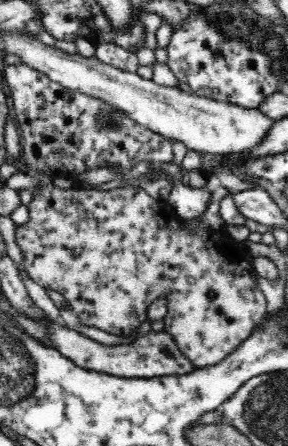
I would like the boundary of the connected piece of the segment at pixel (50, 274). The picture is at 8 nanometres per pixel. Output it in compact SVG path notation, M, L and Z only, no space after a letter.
M40 178L42 179L43 187L39 193L33 193L32 204L28 207L30 221L16 227L16 243L22 248L22 253L24 254L23 266L30 279L33 279L44 288L50 288L61 293L66 301L72 305L74 313L79 317L83 325L107 331L107 333L112 333L114 337L127 337L143 321L146 321L148 307L154 301L163 298L167 313L162 331L175 342L181 356L189 360L189 364L193 366L193 371L212 368L214 365L220 364L229 355L233 355L243 345L243 342L252 336L260 320L266 314L267 299L265 298L265 293L259 289L259 274L256 270L257 257L253 258L253 255L247 249L245 240L237 241L237 239L233 239L225 228L213 229L207 221L203 221L204 217L197 219L196 223L195 221L179 218L168 204L168 200L163 200L160 197L154 199L141 187L127 185L115 189L97 190L96 188L85 189L75 186L69 190L64 190L54 188L52 181L47 178Z

